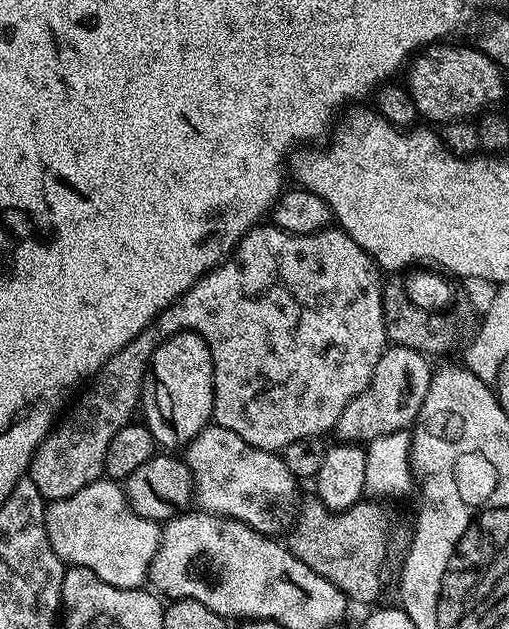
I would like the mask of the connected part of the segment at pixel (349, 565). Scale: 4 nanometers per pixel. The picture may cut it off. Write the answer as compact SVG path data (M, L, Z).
M317 499L303 500L296 524L289 530L286 548L308 563L316 575L324 575L351 602L373 606L382 593L382 568L386 565L386 548L390 545L390 517L385 504L374 499L357 501L342 513L334 513Z

